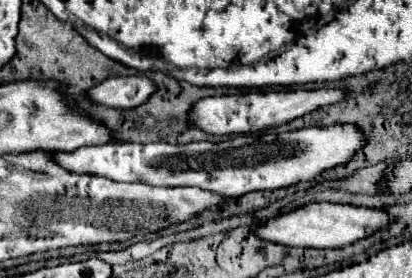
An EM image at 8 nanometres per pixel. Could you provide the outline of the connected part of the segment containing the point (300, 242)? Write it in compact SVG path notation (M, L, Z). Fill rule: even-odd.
M313 202L297 208L295 212L277 216L273 220L267 220L261 228L257 228L257 234L261 238L271 242L281 242L285 246L301 246L301 248L343 248L349 244L355 244L363 238L373 236L377 230L389 228L393 222L391 214L385 210L371 210L371 208L359 208L359 206L347 206L347 204L329 204L329 202Z

